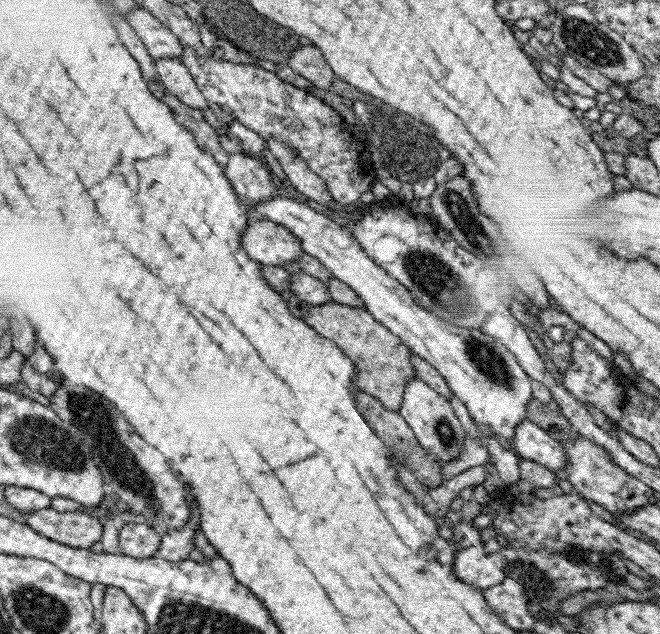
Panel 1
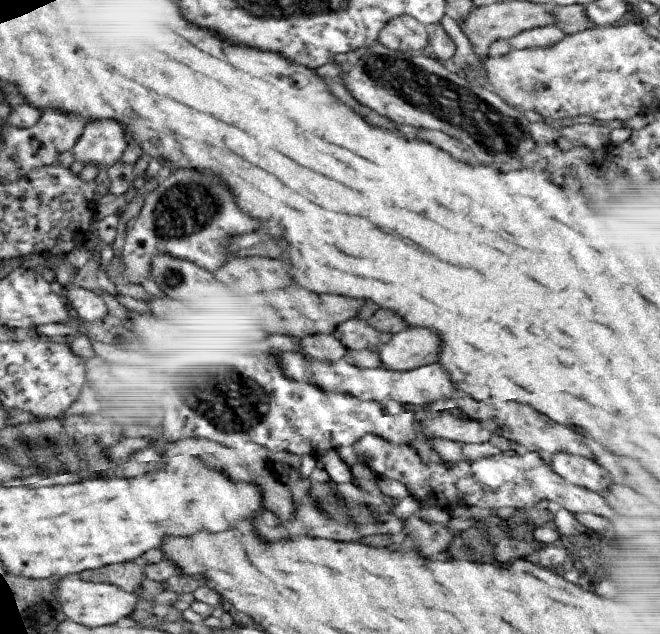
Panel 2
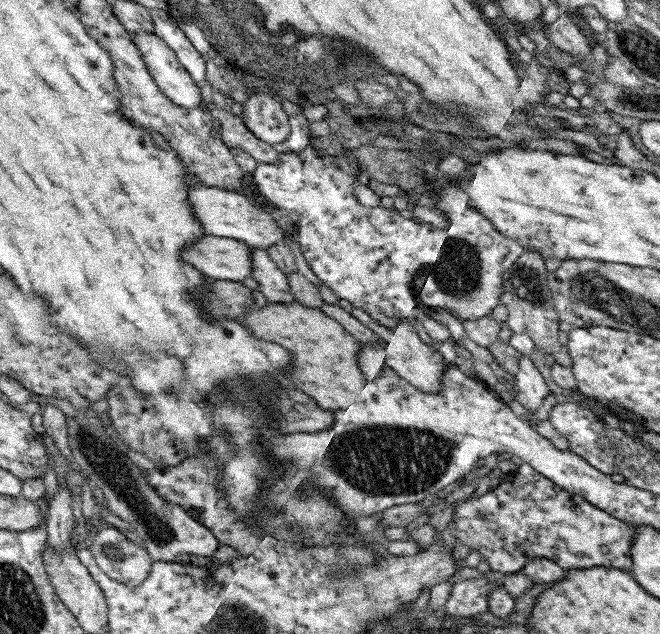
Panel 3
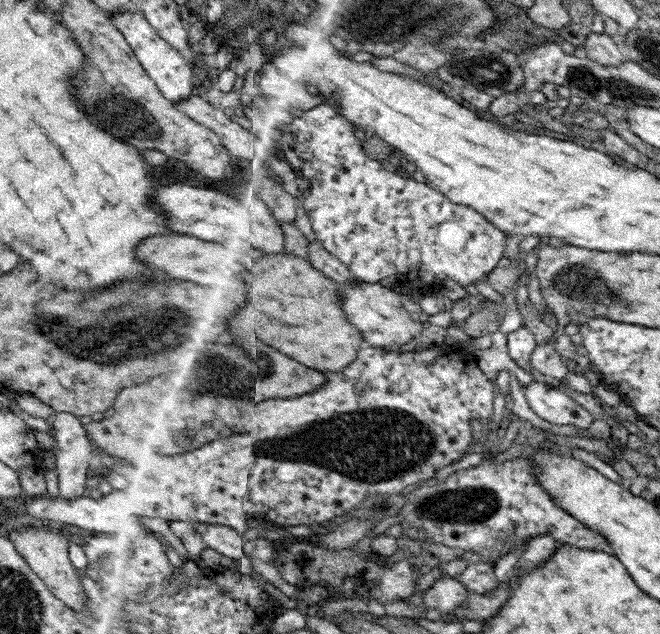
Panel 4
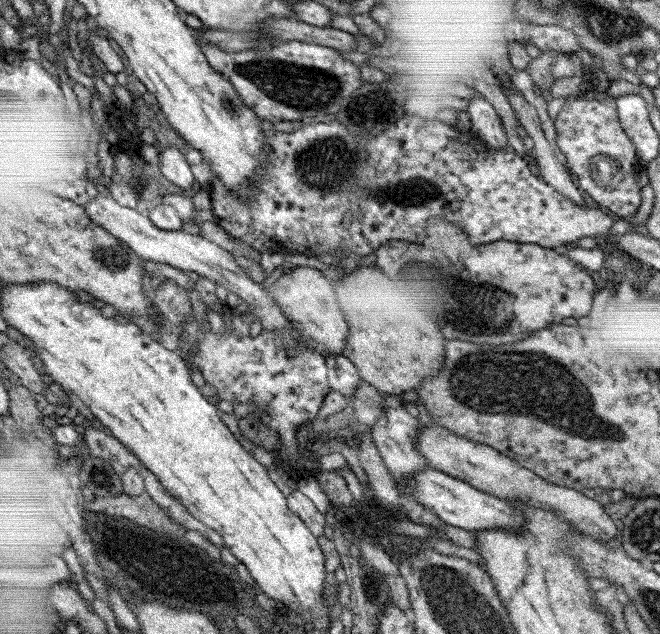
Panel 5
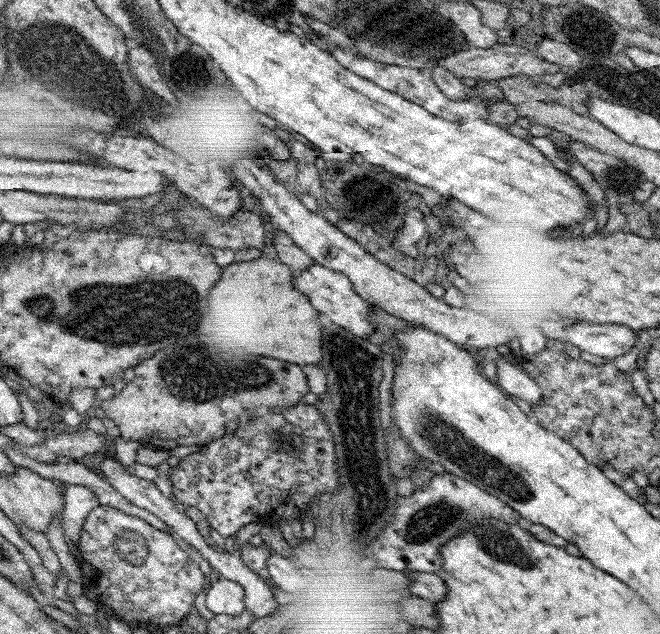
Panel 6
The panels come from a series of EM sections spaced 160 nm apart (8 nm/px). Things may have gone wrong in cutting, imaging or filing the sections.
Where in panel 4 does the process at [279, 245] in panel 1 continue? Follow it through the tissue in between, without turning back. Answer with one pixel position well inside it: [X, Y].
[207, 264]

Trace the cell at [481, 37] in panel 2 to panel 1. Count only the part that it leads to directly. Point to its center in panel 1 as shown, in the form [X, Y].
[78, 530]

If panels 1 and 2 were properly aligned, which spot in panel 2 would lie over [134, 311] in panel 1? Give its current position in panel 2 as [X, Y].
[509, 245]

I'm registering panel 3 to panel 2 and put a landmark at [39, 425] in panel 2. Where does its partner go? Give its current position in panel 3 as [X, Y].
[633, 327]

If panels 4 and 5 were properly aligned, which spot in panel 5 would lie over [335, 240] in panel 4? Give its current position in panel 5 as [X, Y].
[311, 370]

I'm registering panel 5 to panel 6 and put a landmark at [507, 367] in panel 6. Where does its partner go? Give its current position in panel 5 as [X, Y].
[192, 214]

